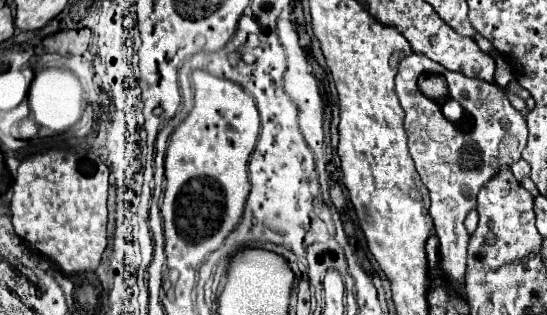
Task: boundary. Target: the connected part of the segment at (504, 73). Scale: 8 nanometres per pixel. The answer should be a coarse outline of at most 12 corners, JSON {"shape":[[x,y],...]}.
{"shape":[[500,54],[494,56],[496,60],[496,74],[494,82],[500,88],[514,78],[512,66]]}

